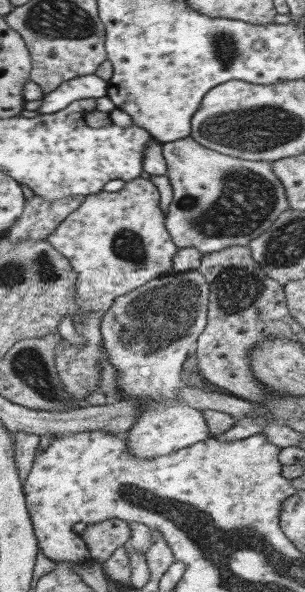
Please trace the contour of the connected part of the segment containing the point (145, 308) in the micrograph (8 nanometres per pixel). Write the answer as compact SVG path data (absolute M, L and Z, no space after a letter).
M198 270L180 271L154 278L115 298L102 314L99 322L101 347L107 351L108 362L115 367L117 392L121 399L142 402L135 424L125 432L127 447L135 457L151 459L167 455L210 437L203 415L187 404L173 400L179 387L183 386L180 380L183 362L206 325L207 303L208 288L203 275Z

